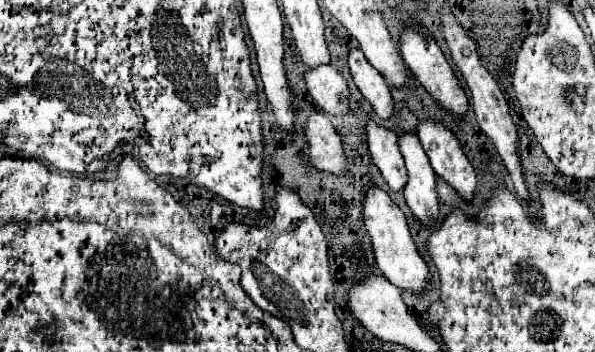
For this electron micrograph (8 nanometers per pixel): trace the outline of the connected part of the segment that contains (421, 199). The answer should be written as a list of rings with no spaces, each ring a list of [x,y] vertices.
[[[413,134],[399,136],[399,148],[407,166],[407,186],[403,188],[403,196],[413,216],[423,228],[431,228],[439,218],[439,198],[435,190],[435,172],[429,164],[421,142]]]

